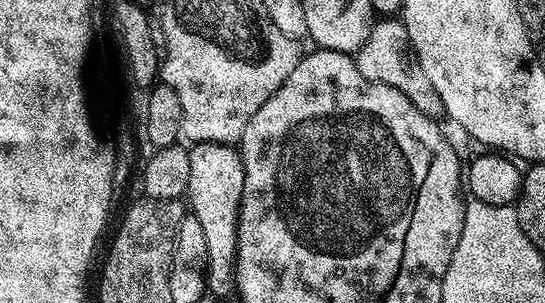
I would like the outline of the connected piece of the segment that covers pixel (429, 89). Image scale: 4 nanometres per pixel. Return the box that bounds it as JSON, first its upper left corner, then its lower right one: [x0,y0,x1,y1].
[355,18,442,120]

